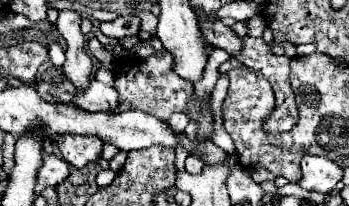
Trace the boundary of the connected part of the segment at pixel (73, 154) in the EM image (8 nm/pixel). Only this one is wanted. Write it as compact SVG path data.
M77 134L57 136L55 144L63 160L75 168L83 168L87 162L95 162L103 150L101 140L95 140L91 136L77 136Z

